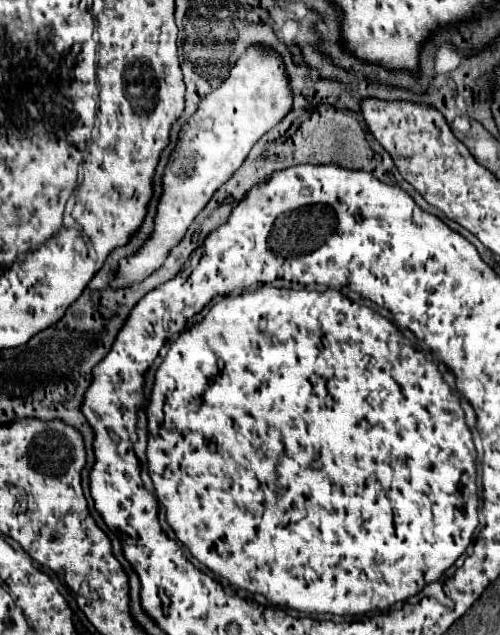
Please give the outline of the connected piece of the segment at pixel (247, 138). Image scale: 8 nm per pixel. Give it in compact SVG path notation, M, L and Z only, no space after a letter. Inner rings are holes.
M250 46L236 60L222 86L200 102L196 114L182 128L164 174L164 194L158 204L152 238L136 256L122 260L118 286L136 284L162 266L170 248L180 242L212 194L242 166L252 146L292 110L292 102L294 94L282 56L268 46Z

